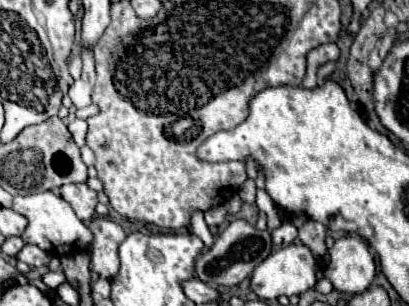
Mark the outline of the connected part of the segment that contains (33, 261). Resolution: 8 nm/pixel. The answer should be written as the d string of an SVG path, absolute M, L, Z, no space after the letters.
M25 245L21 253L17 253L17 261L27 263L29 267L43 267L49 265L49 253L45 253L37 245Z

